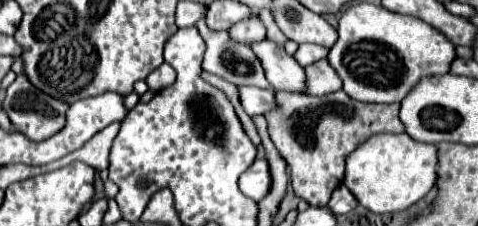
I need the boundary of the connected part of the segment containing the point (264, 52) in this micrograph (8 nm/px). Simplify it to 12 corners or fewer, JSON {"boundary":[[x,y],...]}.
{"boundary":[[270,39],[250,47],[276,91],[304,91],[304,69]]}

